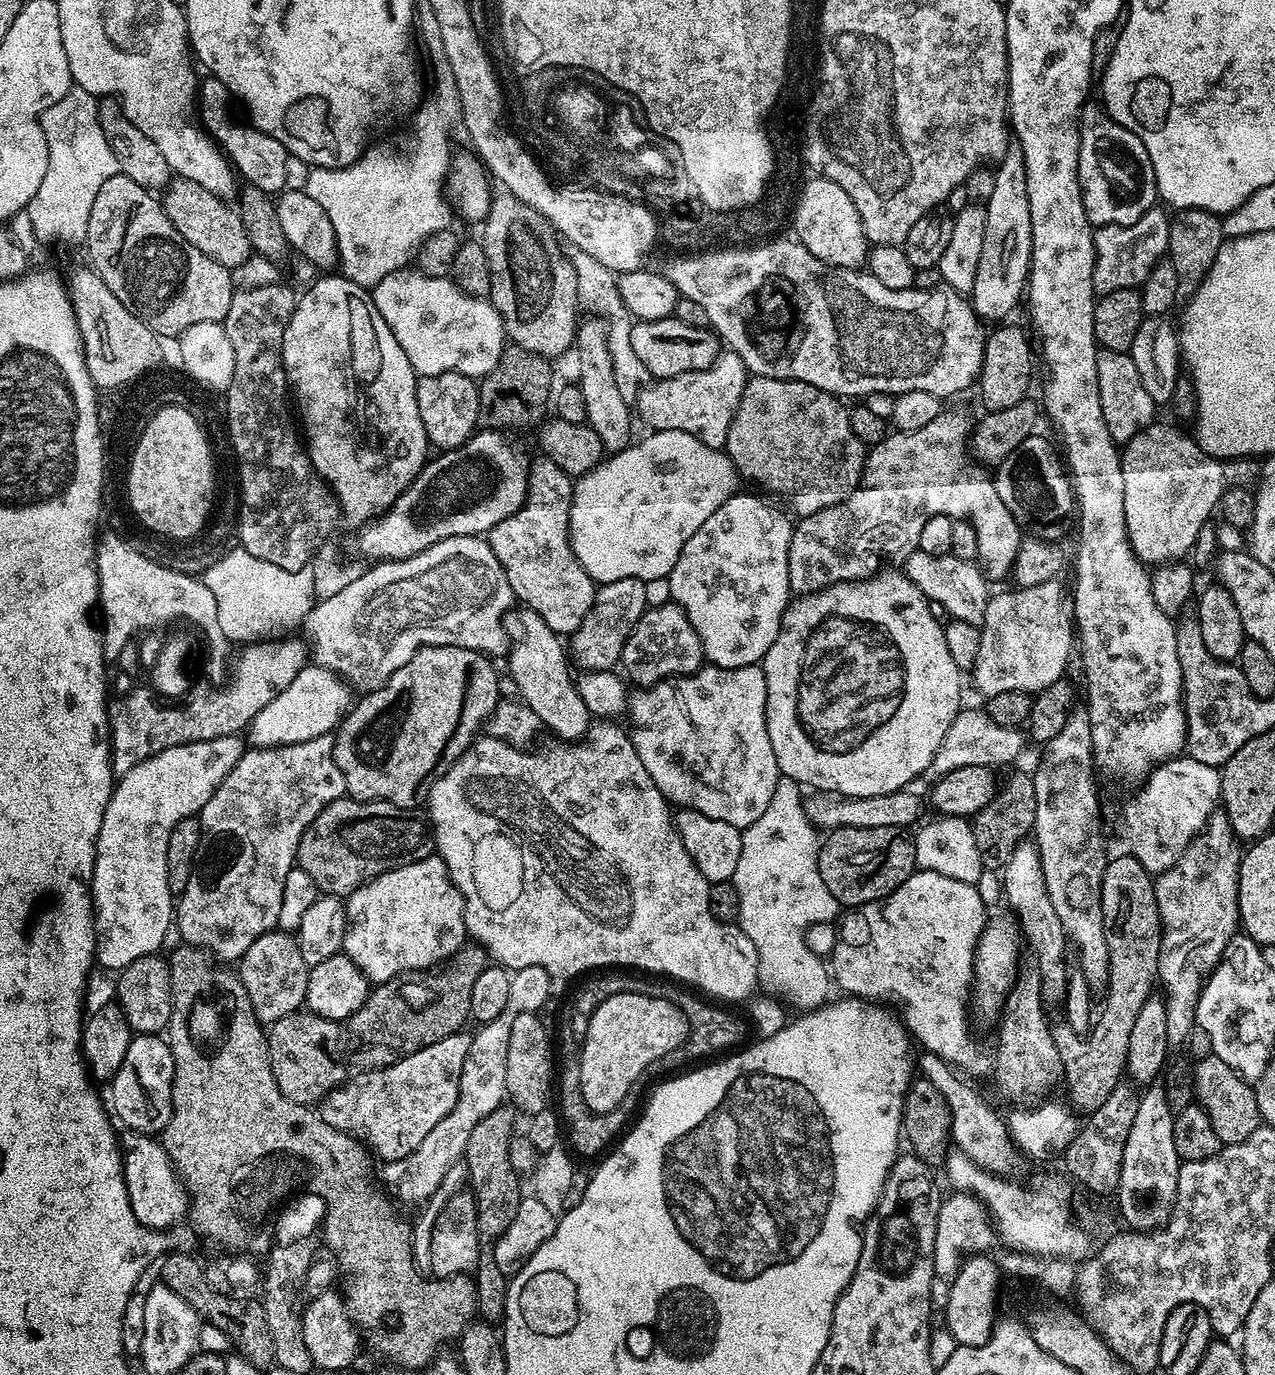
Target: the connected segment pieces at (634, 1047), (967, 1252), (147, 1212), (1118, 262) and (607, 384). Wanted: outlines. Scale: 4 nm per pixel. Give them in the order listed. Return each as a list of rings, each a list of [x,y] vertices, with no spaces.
[[[623,992],[606,998],[594,1010],[580,1051],[581,1098],[592,1112],[620,1107],[627,1091],[650,1062],[682,1046],[689,1034],[688,1017],[676,1004],[650,994]]]
[[[953,1191],[940,1202],[938,1214],[938,1234],[935,1235],[935,1280],[932,1283],[933,1303],[945,1305],[947,1296],[955,1282],[964,1261],[976,1253],[987,1253],[991,1244],[998,1240],[998,1232],[989,1208],[984,1201],[971,1192]]]
[[[140,1138],[137,1141],[137,1144],[122,1156],[123,1182],[132,1217],[144,1229],[172,1230],[188,1214],[189,1201],[186,1199],[183,1183],[168,1155],[164,1153],[163,1143],[152,1138]]]
[[[1153,206],[1149,208],[1147,212],[1139,213],[1139,215],[1133,219],[1136,221],[1134,221],[1129,228],[1120,228],[1113,236],[1108,236],[1105,240],[1103,237],[1096,258],[1097,283],[1099,285],[1111,290],[1114,288],[1125,288],[1133,285],[1135,282],[1147,281],[1148,275],[1152,273],[1153,266],[1161,263],[1163,256],[1160,255],[1168,248],[1168,216],[1163,210],[1165,211],[1163,207]]]
[[[596,316],[579,323],[574,341],[574,352],[578,354],[578,383],[586,401],[587,421],[602,440],[605,451],[619,452],[631,443],[632,408],[621,397],[614,375],[614,363],[607,342],[606,324]]]

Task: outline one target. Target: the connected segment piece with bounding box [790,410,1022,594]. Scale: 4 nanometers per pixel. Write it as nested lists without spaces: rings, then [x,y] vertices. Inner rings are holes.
[[[941,410],[938,418],[934,418],[934,422],[926,422],[926,426],[922,426],[913,432],[902,432],[899,430],[889,431],[883,440],[879,440],[877,444],[871,445],[868,461],[864,463],[864,477],[860,480],[859,488],[855,488],[848,495],[848,499],[841,500],[840,503],[834,504],[829,508],[818,510],[809,516],[799,517],[795,521],[792,529],[792,541],[790,542],[790,582],[794,585],[797,593],[816,592],[819,588],[825,588],[827,584],[831,584],[841,577],[844,578],[860,578],[865,575],[866,569],[862,565],[856,564],[856,544],[864,552],[876,556],[881,552],[884,556],[901,556],[907,558],[913,552],[920,548],[920,535],[922,534],[922,526],[926,526],[926,522],[930,522],[930,518],[935,516],[943,516],[945,514],[953,518],[970,518],[970,523],[974,529],[975,535],[978,537],[980,545],[979,559],[982,561],[982,567],[989,577],[1008,576],[1013,571],[1013,564],[1016,556],[1019,554],[1020,545],[1022,543],[1022,535],[1020,536],[1020,524],[1016,521],[1016,516],[1012,513],[1012,508],[1006,501],[1000,497],[1000,492],[996,489],[996,484],[992,481],[992,476],[983,468],[983,463],[975,464],[973,453],[970,451],[970,424],[968,426],[968,416],[964,412],[948,412]]]

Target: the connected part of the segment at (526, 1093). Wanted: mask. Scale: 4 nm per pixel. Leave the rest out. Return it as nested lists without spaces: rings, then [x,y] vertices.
[[[535,1012],[518,1015],[511,1027],[510,1046],[507,1047],[506,1088],[507,1099],[513,1100],[511,1103],[521,1113],[533,1114],[549,1107],[548,1095],[554,1092],[554,1036]]]

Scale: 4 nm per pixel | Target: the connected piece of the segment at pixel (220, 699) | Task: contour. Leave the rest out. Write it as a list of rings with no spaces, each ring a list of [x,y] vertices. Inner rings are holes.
[[[303,639],[284,640],[281,644],[266,643],[254,642],[241,647],[236,661],[230,664],[230,675],[226,683],[220,686],[225,688],[220,688],[201,700],[192,700],[189,704],[161,702],[156,698],[151,700],[144,692],[132,692],[121,700],[113,699],[107,705],[113,773],[122,777],[146,758],[162,750],[170,750],[170,746],[206,742],[210,738],[243,733],[254,716],[273,702],[310,660],[310,649]]]

